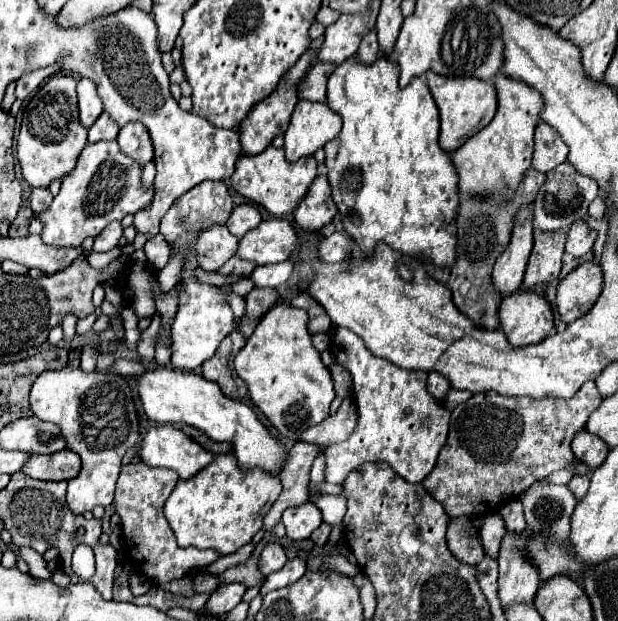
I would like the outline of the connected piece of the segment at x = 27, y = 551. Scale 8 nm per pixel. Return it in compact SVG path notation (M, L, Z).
M22 547L22 549L20 549L20 555L22 555L22 559L28 563L32 577L36 577L36 579L50 579L50 577L52 577L52 573L48 571L46 561L44 561L44 557L42 557L40 553L36 553L36 551L30 549L30 547Z

